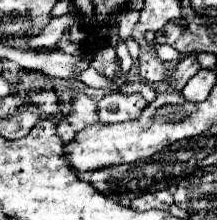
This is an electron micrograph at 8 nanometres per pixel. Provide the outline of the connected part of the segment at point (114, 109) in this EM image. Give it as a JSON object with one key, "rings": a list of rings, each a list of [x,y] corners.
{"rings":[[[113,92],[97,102],[97,116],[101,122],[123,122],[127,118],[137,118],[141,106],[147,106],[141,94]]]}

